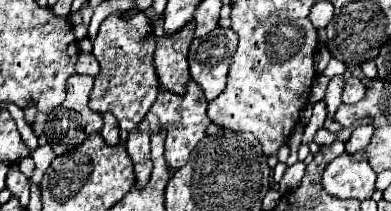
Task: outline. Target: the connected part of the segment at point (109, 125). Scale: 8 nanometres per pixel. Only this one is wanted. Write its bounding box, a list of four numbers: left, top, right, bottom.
[100,115,120,145]

